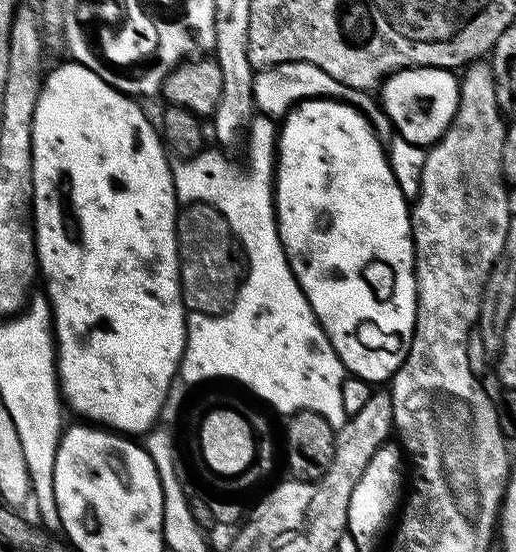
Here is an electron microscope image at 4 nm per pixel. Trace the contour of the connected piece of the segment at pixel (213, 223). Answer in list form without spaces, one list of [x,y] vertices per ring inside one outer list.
[[[190,203],[182,206],[177,212],[177,262],[181,264],[181,299],[185,303],[186,312],[197,317],[224,315],[235,301],[239,286],[239,267],[233,260],[235,239],[227,233],[227,224],[213,207],[205,203]]]

